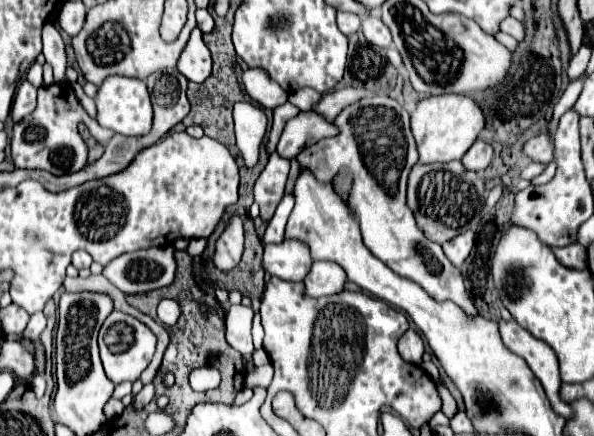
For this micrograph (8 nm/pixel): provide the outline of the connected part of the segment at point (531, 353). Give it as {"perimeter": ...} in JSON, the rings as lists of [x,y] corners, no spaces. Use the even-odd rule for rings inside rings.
{"perimeter":[[[499,321],[501,325],[501,337],[507,349],[519,357],[523,357],[533,371],[533,375],[541,381],[545,387],[545,393],[551,401],[551,407],[557,415],[563,415],[565,419],[571,417],[571,407],[561,399],[561,375],[559,375],[559,363],[555,351],[533,337],[529,331],[519,327],[515,321]]]}

